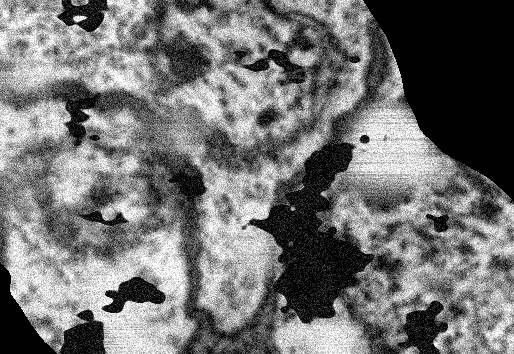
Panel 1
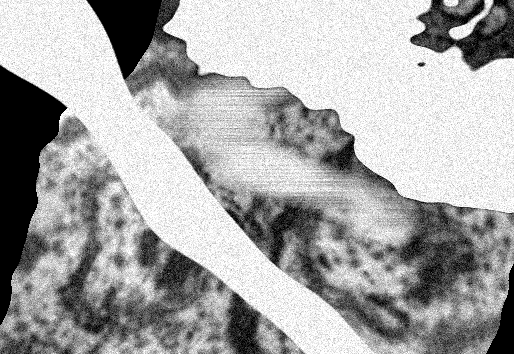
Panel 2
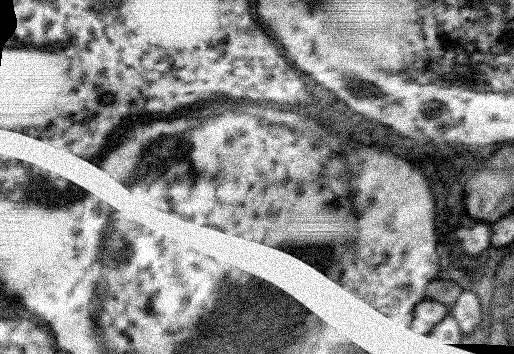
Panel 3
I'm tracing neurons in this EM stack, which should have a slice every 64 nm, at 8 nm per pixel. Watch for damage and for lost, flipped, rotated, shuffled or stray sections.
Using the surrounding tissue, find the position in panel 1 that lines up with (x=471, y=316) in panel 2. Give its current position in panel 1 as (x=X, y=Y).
(x=5, y=228)

